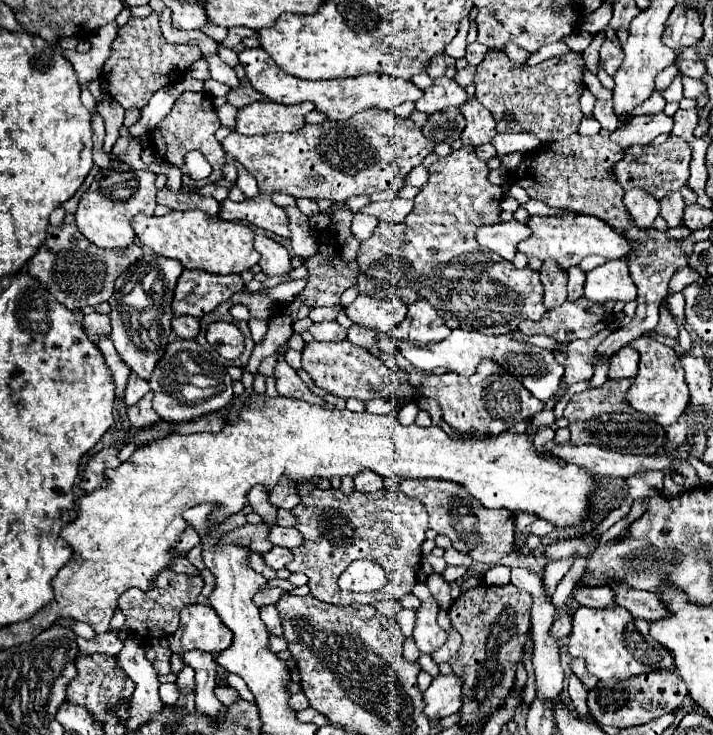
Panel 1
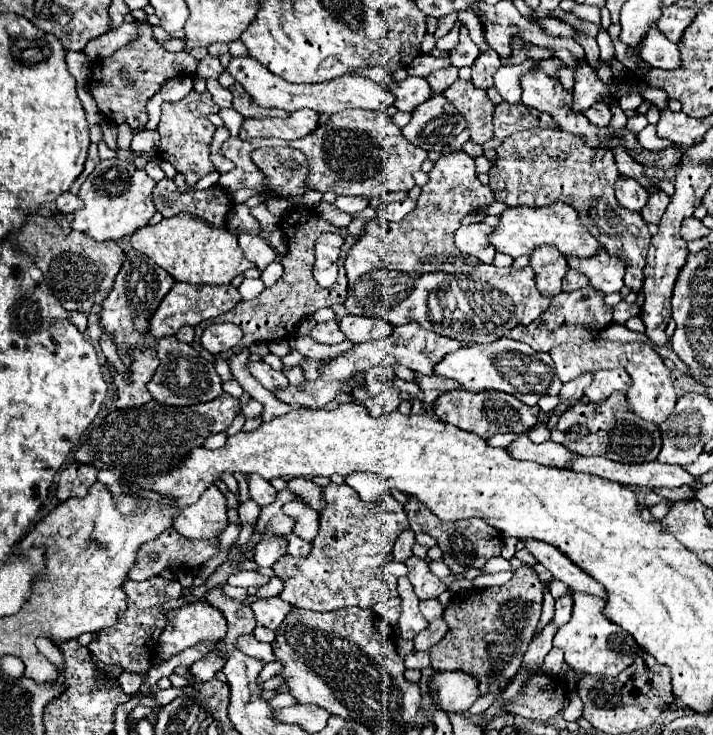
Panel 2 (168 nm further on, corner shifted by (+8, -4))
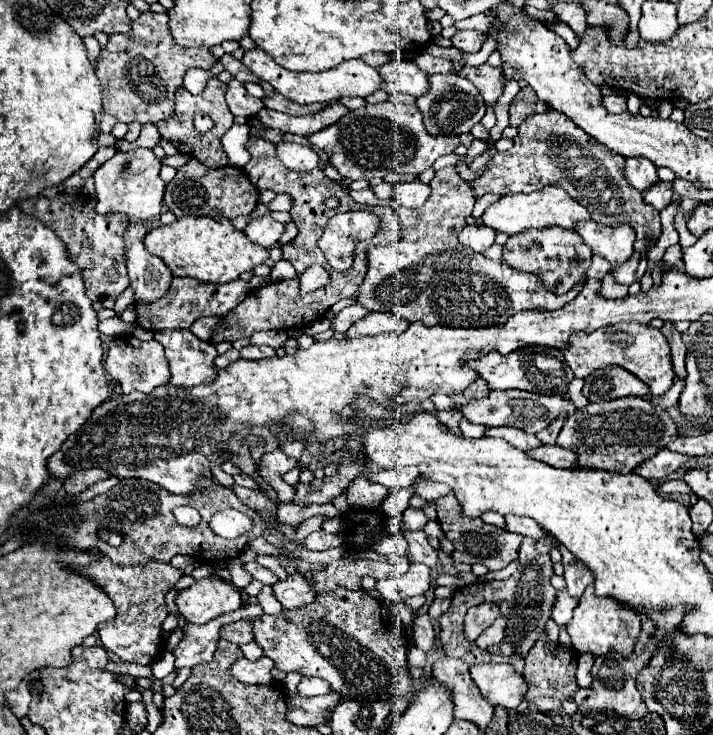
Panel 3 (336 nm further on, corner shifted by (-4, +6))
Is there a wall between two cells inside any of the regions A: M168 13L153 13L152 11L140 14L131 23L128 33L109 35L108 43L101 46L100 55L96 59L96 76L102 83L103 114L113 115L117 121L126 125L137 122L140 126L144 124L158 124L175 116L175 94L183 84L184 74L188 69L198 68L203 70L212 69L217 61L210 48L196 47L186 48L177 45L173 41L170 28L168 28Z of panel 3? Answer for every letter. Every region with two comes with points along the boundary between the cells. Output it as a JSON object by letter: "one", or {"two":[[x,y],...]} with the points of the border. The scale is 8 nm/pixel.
{"A":"one"}

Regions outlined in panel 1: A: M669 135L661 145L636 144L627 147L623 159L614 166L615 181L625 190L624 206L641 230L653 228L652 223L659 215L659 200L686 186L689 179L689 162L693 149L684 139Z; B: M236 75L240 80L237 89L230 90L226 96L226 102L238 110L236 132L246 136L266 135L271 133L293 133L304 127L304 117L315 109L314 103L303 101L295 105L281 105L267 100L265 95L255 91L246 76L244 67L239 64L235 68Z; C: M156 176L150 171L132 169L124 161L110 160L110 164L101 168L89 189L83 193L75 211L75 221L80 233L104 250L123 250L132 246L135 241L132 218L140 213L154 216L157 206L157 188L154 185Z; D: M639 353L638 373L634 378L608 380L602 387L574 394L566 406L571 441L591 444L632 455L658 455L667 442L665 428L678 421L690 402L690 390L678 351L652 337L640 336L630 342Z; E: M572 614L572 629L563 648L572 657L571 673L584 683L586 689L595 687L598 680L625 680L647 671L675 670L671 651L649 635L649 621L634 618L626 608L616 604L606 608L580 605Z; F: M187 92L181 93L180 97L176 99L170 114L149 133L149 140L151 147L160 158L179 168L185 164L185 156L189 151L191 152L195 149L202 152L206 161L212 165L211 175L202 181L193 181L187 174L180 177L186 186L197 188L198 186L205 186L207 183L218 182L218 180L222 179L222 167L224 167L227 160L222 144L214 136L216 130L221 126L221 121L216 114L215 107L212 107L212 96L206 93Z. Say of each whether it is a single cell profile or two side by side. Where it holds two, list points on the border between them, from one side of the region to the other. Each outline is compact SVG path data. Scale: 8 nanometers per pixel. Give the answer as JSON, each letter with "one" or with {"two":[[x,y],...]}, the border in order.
{"A":{"two":[[625,192],[633,187],[639,187],[658,200]]},"B":{"two":[[267,101],[252,102],[238,110]]},"C":"one","D":{"two":[[633,378],[626,391],[627,400],[664,428]]},"E":{"two":[[572,658],[580,657],[584,661],[585,666],[599,679]]},"F":"one"}

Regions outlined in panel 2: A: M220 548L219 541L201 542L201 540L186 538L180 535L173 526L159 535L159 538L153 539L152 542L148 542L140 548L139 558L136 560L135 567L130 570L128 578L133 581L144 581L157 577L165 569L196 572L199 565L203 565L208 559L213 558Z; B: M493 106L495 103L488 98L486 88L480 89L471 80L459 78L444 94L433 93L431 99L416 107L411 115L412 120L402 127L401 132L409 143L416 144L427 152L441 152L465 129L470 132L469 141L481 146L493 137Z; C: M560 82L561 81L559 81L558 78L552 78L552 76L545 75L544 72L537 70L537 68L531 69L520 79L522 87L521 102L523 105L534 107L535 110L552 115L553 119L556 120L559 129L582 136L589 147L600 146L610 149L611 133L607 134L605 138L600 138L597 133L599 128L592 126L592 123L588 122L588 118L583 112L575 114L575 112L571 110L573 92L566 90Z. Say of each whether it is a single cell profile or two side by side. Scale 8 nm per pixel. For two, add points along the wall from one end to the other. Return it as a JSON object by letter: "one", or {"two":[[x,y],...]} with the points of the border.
{"A":"one","B":{"two":[[444,94],[443,96],[463,117],[466,128]]},"C":"one"}

